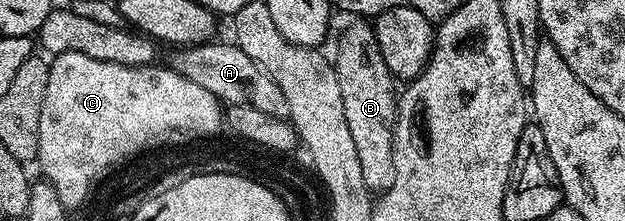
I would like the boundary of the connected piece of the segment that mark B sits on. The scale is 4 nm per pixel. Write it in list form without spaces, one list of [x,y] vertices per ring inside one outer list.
[[[353,21],[353,24],[341,35],[337,43],[337,56],[331,62],[339,77],[339,93],[343,93],[343,117],[347,117],[347,129],[351,129],[351,138],[355,141],[355,150],[359,152],[359,166],[363,168],[363,181],[371,193],[384,193],[395,181],[395,161],[393,160],[393,126],[397,123],[398,92],[393,92],[395,80],[379,53],[379,41],[369,21]]]

